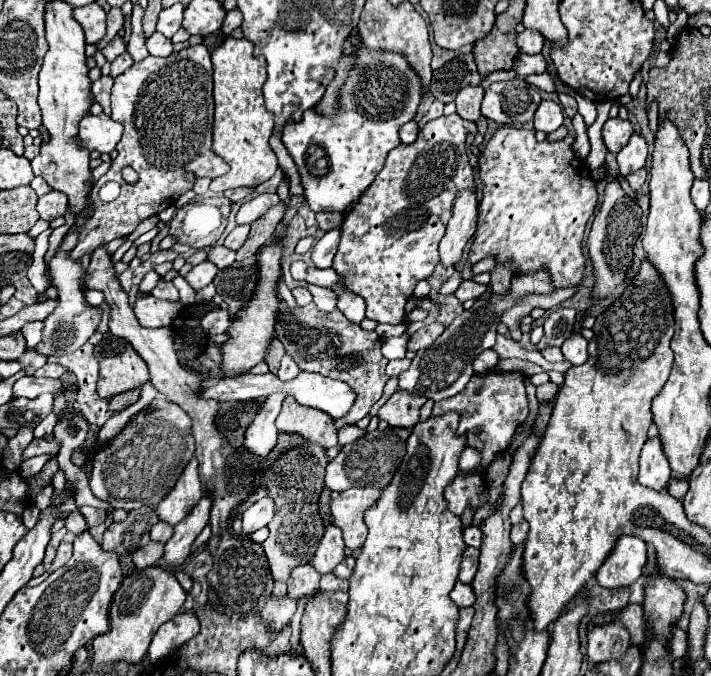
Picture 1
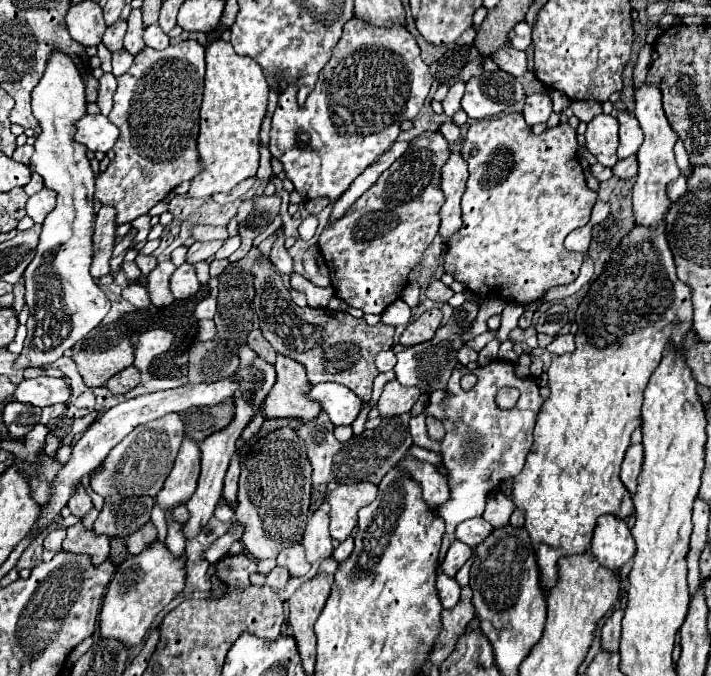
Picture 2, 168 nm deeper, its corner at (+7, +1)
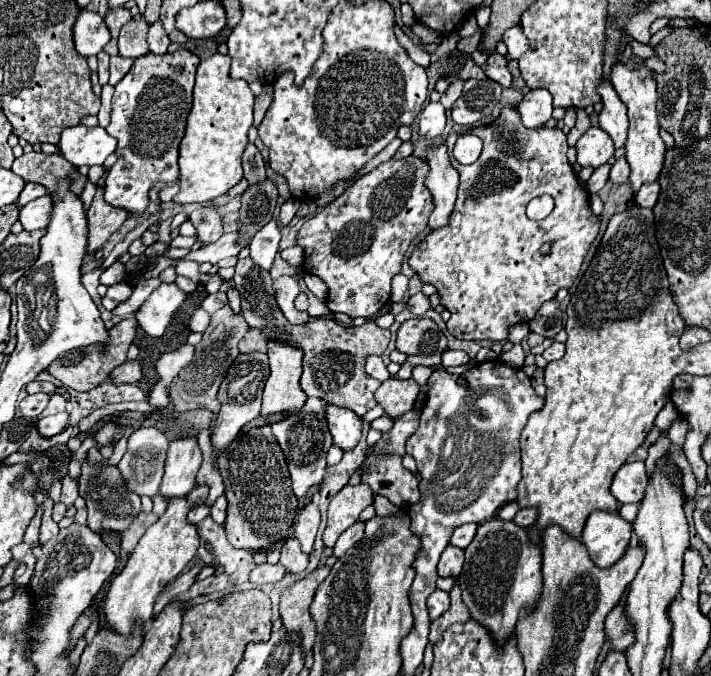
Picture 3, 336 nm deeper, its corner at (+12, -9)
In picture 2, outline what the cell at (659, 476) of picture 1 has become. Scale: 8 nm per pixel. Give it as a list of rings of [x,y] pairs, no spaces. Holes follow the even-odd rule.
[[[641,444],[629,446],[621,466],[621,480],[631,494],[637,490],[637,478],[641,474],[641,468],[643,468],[643,446]]]

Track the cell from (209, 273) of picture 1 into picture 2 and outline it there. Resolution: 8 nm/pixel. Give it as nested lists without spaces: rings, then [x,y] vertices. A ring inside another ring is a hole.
[[[181,264],[173,276],[171,276],[171,292],[177,300],[185,300],[191,298],[195,292],[199,290],[199,282],[197,282],[197,272],[193,264]]]

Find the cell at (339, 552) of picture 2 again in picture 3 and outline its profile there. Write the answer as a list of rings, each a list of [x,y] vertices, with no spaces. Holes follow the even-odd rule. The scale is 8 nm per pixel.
[[[356,522],[354,526],[350,526],[338,540],[336,540],[336,546],[334,546],[334,556],[344,556],[344,552],[348,548],[352,548],[360,538],[364,536],[364,522]]]

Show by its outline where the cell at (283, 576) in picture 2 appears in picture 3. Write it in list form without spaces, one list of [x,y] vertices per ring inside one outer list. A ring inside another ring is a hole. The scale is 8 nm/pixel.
[[[258,564],[250,572],[250,582],[252,584],[266,584],[266,582],[280,582],[282,576],[286,574],[286,568],[282,564]]]

